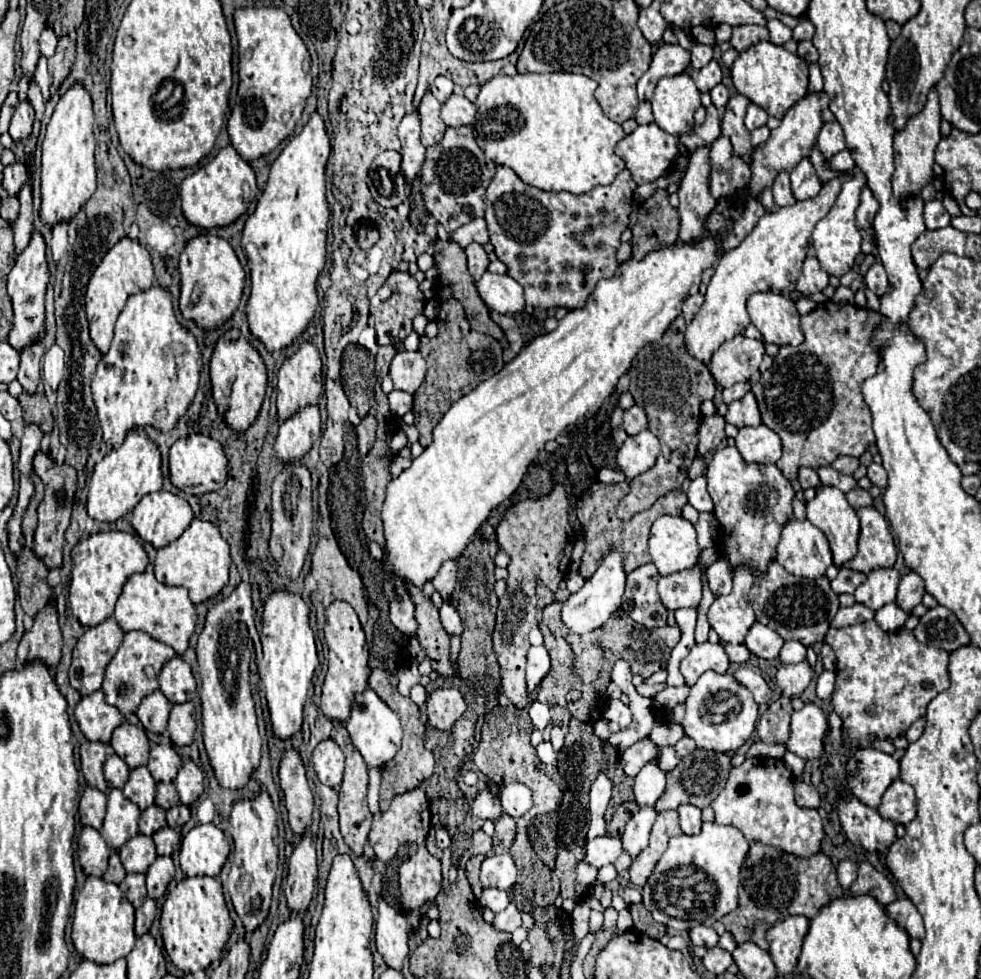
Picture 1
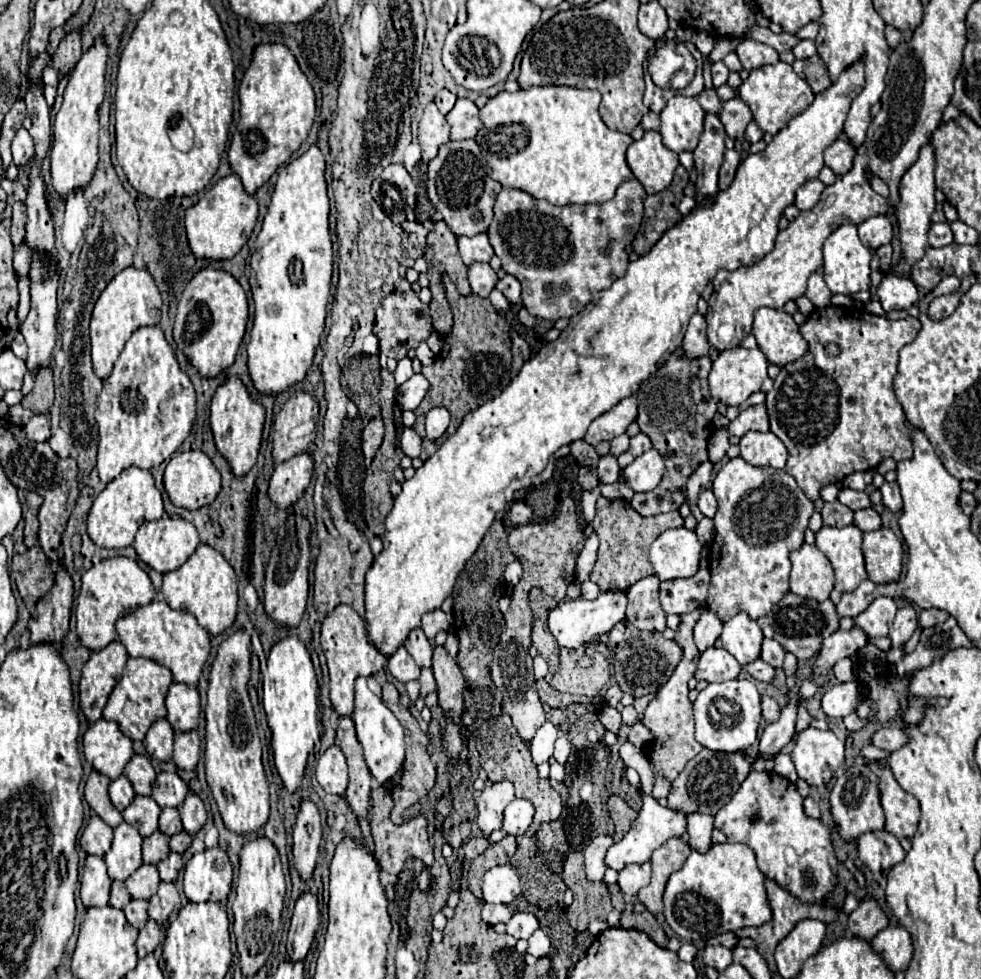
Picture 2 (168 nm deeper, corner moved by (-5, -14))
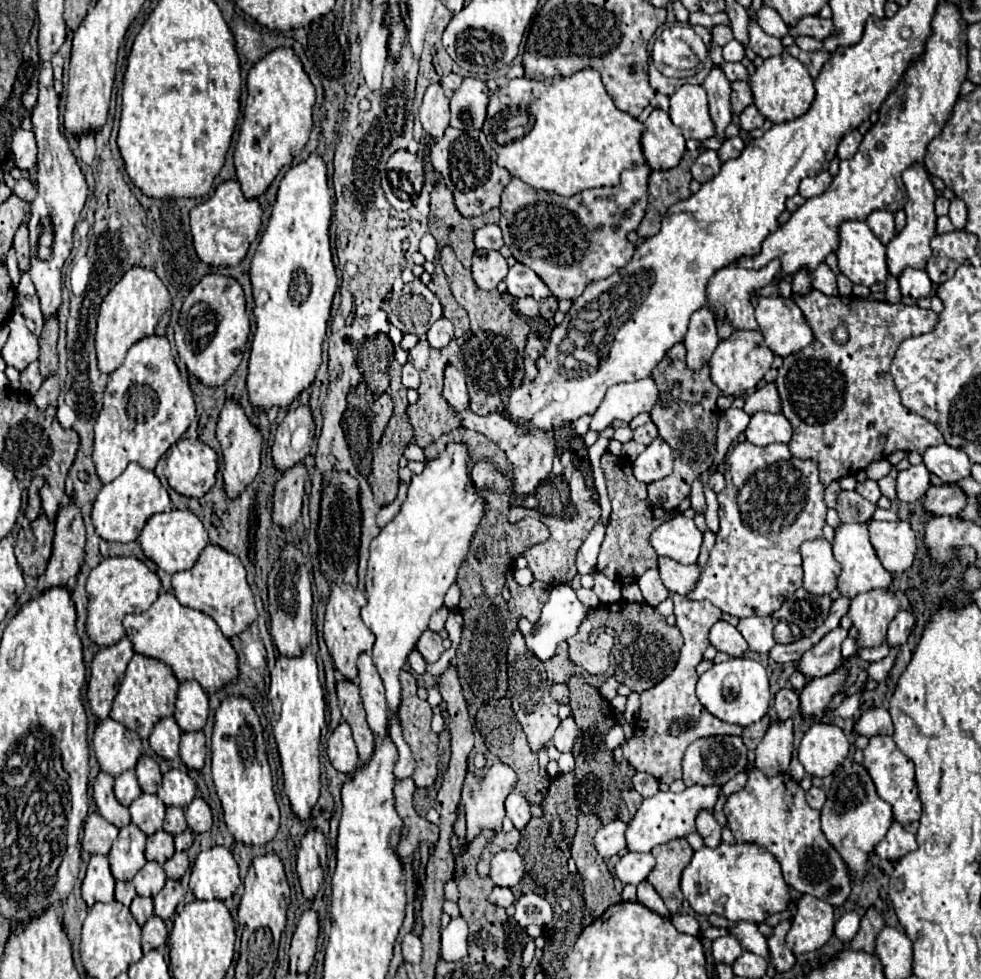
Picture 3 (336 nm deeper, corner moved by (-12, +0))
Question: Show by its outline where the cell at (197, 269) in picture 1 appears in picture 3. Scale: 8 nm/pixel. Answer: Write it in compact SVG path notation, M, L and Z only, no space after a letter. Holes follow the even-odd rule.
M220 274L204 276L184 300L176 326L176 350L188 372L208 388L226 384L242 360L248 336L250 320L242 286L234 278Z

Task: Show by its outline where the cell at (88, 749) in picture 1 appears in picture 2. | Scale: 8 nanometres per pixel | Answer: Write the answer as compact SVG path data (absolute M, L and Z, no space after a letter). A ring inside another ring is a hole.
M93 770L87 778L87 784L85 784L85 800L89 802L89 806L109 824L109 826L117 826L123 822L121 818L121 812L111 804L109 800L109 794L107 794L107 788L109 788L109 776Z

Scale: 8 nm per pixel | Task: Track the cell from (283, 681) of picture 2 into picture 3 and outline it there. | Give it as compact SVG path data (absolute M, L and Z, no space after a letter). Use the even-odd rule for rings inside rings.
M310 648L300 658L278 656L270 671L271 682L268 698L272 704L272 732L279 752L284 790L290 800L292 812L298 820L308 820L320 796L320 730L324 726L324 690L318 678L316 658Z

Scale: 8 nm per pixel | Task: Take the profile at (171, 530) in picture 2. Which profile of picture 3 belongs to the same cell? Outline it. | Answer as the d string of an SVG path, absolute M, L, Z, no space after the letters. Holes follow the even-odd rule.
M170 510L170 512L154 514L146 522L142 534L138 536L138 542L144 554L152 562L156 562L158 568L162 568L168 574L176 574L182 570L190 570L196 564L196 558L208 544L208 532L198 520L198 516L194 516L190 510Z

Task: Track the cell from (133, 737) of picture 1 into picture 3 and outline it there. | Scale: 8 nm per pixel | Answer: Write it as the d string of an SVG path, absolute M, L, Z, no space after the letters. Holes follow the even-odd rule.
M142 756L134 770L136 770L136 778L138 778L142 792L156 794L156 790L160 788L160 782L162 782L162 772L160 772L158 762L150 756Z

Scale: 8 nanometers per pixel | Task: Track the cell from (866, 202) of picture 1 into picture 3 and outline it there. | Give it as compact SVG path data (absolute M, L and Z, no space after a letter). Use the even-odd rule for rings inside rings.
M874 210L866 224L870 226L870 230L876 234L876 238L880 238L880 242L888 244L894 238L894 214L888 210Z

